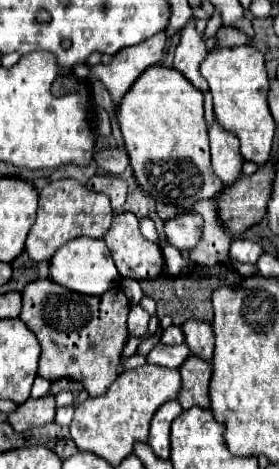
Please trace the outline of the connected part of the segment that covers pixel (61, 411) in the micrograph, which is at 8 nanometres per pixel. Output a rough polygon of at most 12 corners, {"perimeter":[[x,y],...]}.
{"perimeter":[[75,405],[59,407],[55,423],[69,427]]}

